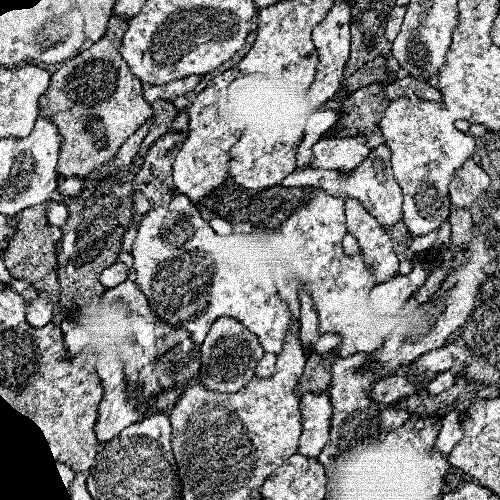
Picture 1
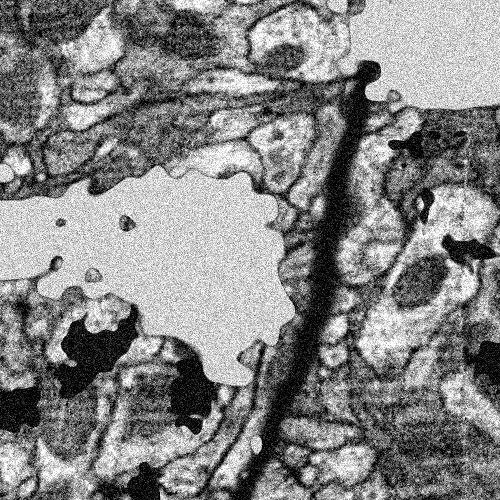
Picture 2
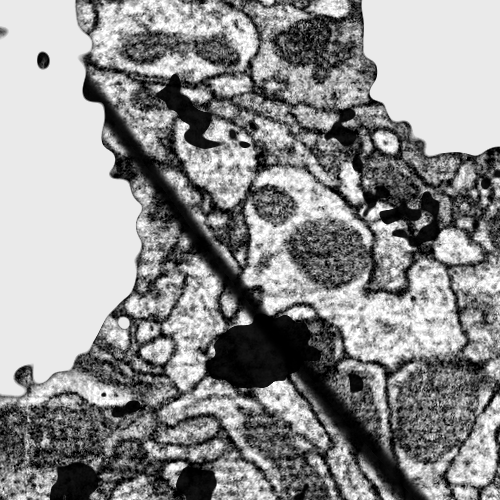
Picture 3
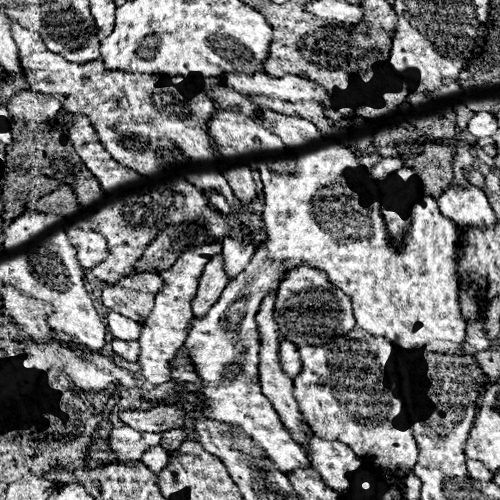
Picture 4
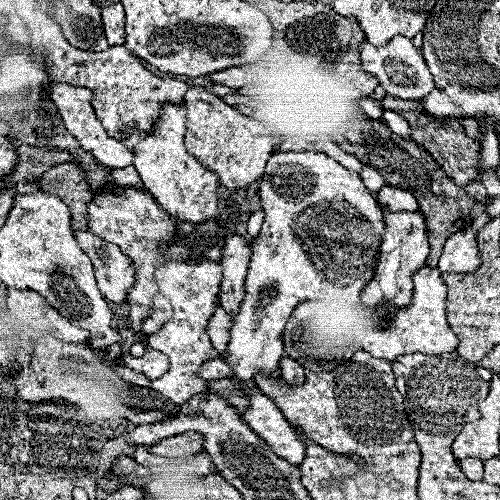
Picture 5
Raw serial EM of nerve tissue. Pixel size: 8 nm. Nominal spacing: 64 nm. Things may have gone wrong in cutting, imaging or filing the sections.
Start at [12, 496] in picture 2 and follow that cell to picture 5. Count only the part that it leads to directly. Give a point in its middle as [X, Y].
[479, 439]

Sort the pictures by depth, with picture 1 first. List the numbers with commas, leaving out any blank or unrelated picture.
1, 5, 3, 4, 2

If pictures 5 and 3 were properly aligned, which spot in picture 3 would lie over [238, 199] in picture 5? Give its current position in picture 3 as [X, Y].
[226, 219]

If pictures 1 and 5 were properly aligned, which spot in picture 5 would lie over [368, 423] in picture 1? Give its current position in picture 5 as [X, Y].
[231, 460]

